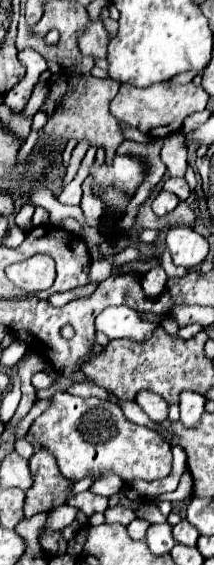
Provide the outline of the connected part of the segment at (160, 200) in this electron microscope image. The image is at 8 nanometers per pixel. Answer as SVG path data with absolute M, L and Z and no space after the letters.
M160 191L160 193L158 193L158 197L156 197L156 201L152 203L152 205L154 205L152 209L154 209L154 213L156 213L158 217L162 217L162 215L170 213L178 203L180 203L180 199L178 199L176 195L166 193L166 191Z

